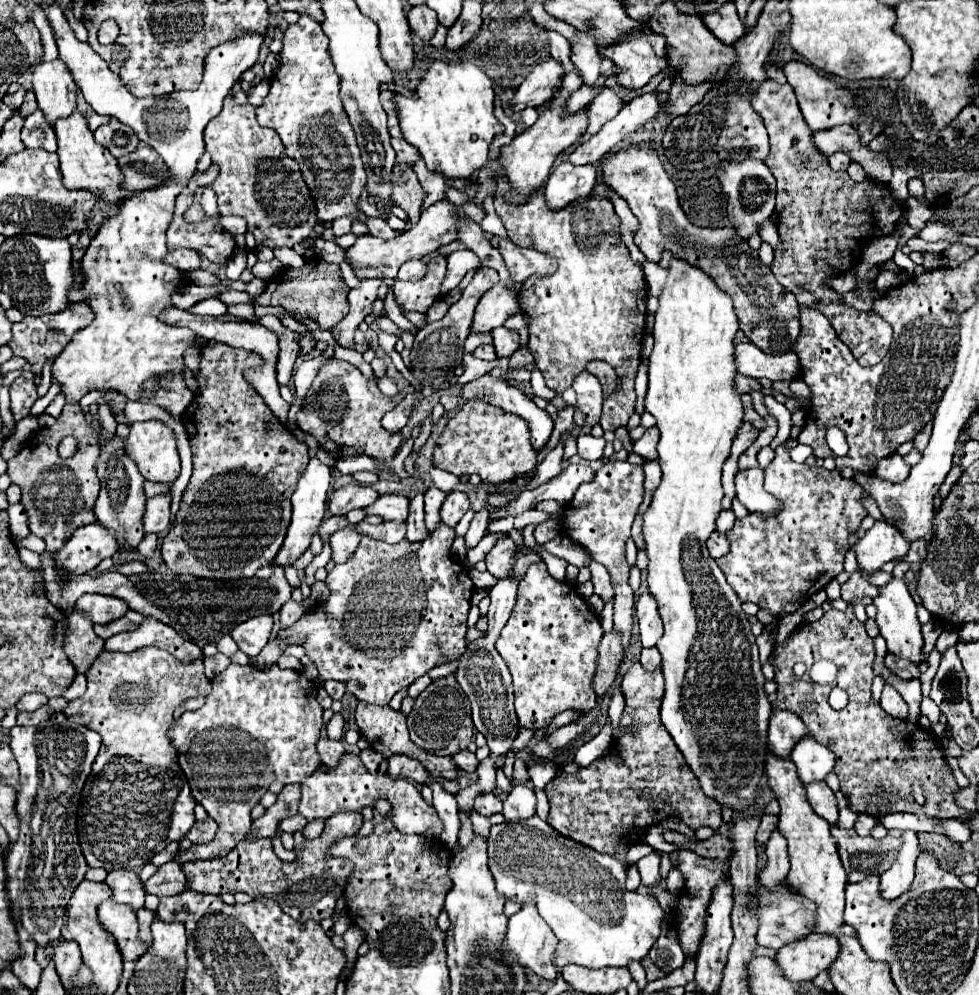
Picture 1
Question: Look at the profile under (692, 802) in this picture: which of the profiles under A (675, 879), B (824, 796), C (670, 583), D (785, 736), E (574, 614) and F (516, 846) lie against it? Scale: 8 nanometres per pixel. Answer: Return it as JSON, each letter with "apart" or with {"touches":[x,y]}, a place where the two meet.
{"A":"apart","B":"apart","C":{"touches":[677,745]},"D":"apart","E":"apart","F":{"touches":[586,844]}}

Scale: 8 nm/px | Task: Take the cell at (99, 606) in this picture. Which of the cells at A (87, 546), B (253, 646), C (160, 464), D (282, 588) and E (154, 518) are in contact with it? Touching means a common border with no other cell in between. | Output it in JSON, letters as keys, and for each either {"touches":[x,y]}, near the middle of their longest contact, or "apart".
{"A":"apart","B":"apart","C":"apart","D":{"touches":[104,595]},"E":"apart"}

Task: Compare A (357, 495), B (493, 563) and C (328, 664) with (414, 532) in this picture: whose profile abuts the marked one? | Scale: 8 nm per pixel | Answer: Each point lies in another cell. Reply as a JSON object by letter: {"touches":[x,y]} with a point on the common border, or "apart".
{"A":"apart","B":"apart","C":{"touches":[416,541]}}

